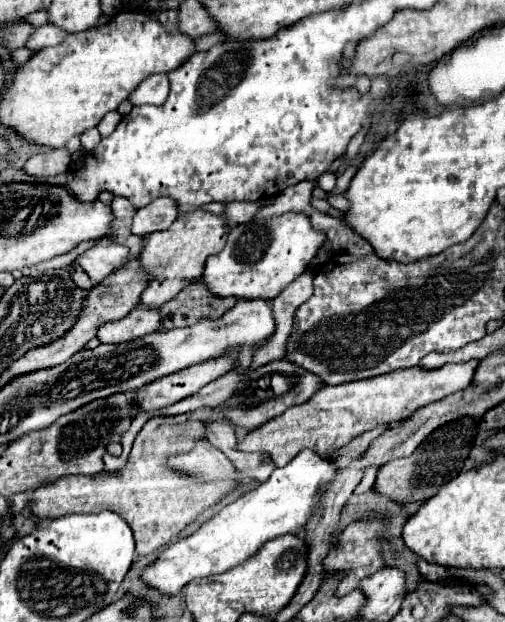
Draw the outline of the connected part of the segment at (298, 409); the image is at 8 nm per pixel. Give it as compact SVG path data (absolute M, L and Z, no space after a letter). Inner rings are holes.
M468 361L462 365L448 363L434 371L412 367L412 369L400 369L396 373L372 377L368 381L352 381L346 385L320 387L306 403L290 407L280 417L274 417L264 425L260 425L258 429L250 431L244 439L236 443L236 449L266 453L272 457L272 461L278 467L288 465L288 461L296 457L302 449L312 449L322 457L332 457L336 449L318 449L318 447L312 447L312 443L330 443L332 447L342 447L350 439L354 439L356 435L368 429L408 419L420 407L466 389L472 383L476 367L478 367L478 361Z

